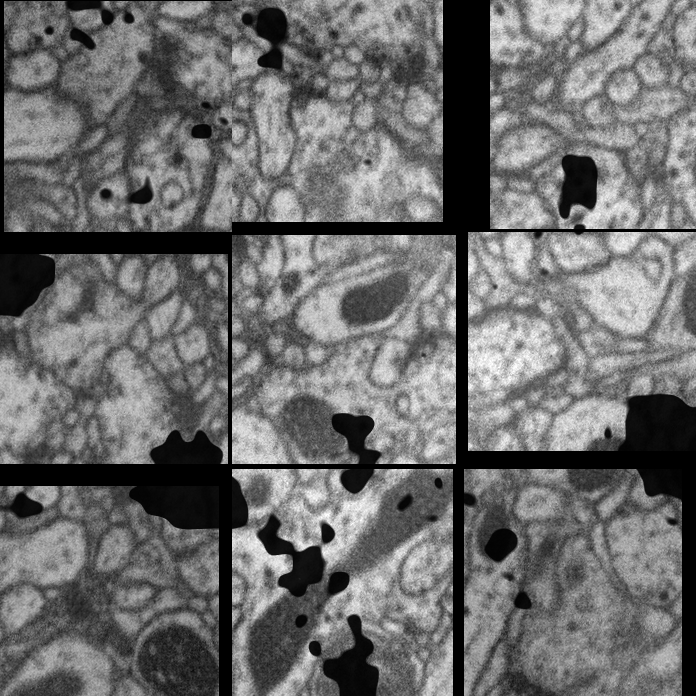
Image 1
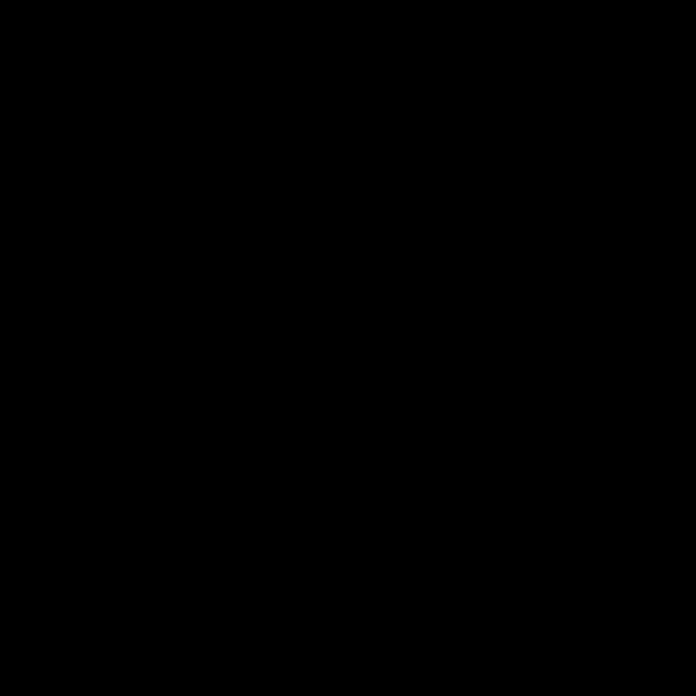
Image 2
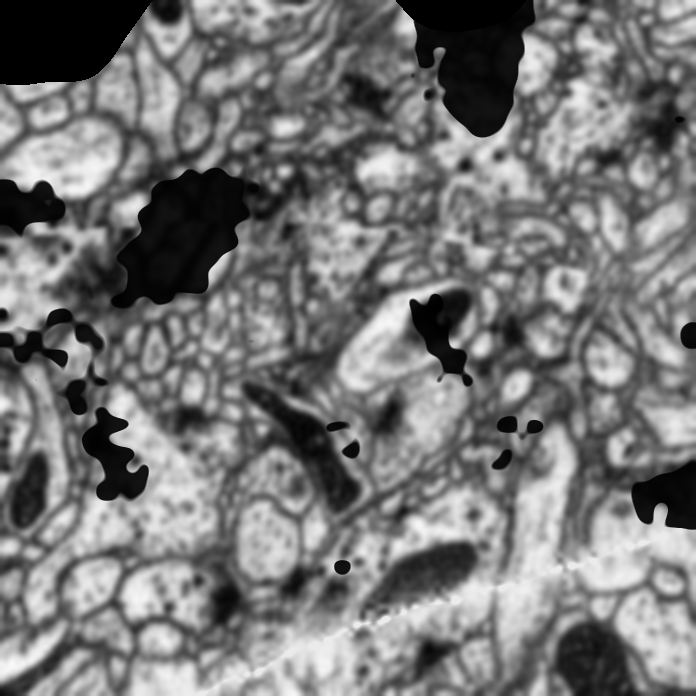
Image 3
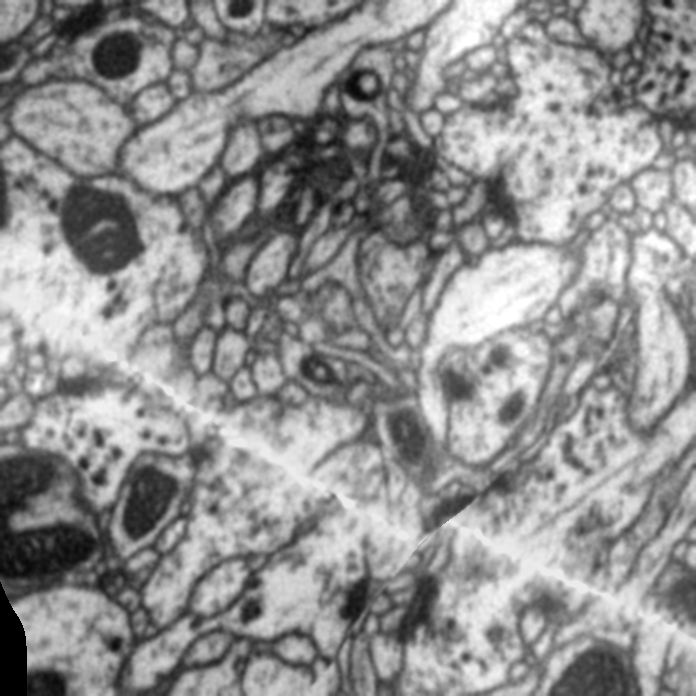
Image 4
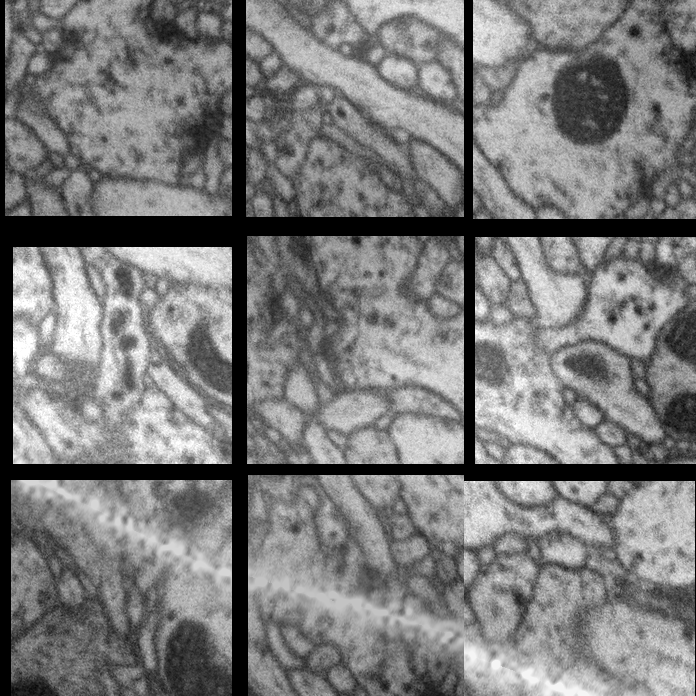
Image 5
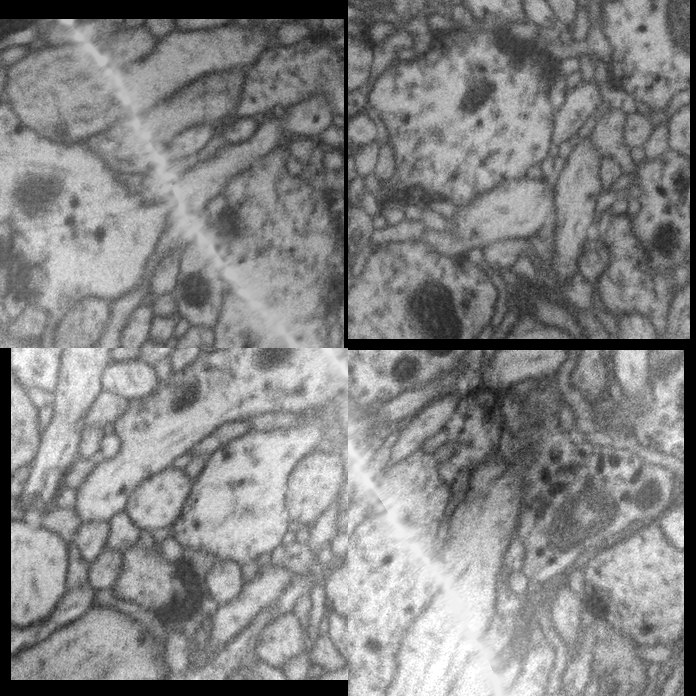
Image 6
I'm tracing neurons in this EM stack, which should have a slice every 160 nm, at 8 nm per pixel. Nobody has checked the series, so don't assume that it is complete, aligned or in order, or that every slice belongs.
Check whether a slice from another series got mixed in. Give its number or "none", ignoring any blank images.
none

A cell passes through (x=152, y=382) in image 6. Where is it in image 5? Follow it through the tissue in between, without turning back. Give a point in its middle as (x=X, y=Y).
(x=625, y=308)

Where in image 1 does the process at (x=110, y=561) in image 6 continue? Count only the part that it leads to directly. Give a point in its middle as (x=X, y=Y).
(x=115, y=550)

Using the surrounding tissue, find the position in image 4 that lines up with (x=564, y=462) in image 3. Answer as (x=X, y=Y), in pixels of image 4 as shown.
(x=666, y=397)

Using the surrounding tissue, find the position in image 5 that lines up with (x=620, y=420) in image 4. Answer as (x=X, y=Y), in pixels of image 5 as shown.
(x=138, y=426)

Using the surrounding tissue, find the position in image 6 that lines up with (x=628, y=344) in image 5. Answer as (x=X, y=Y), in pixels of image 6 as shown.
(x=39, y=391)

